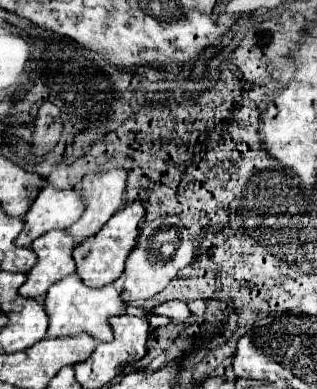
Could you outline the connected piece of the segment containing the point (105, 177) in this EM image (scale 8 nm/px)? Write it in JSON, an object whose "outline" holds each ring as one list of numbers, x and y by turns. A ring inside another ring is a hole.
{"outline":[[113,168,105,172,89,172,81,182,81,196,85,200,83,216,69,228,75,242,83,242,87,236,97,234,103,224,123,206,123,194,127,184,127,170]]}

